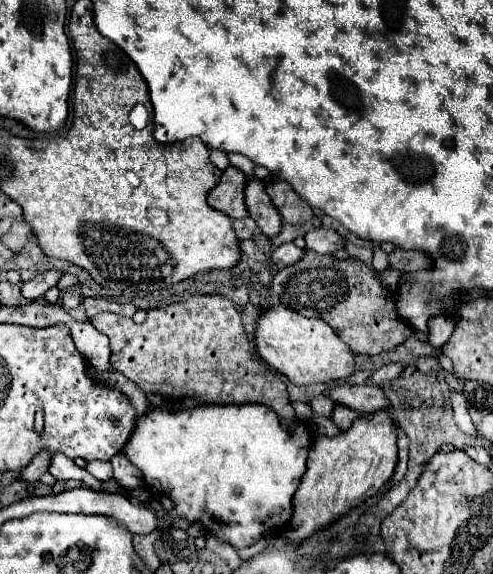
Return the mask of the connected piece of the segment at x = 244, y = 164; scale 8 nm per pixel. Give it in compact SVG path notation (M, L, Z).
M228 153L228 158L230 160L230 164L242 170L247 178L256 178L253 171L255 164L249 158L238 153Z

